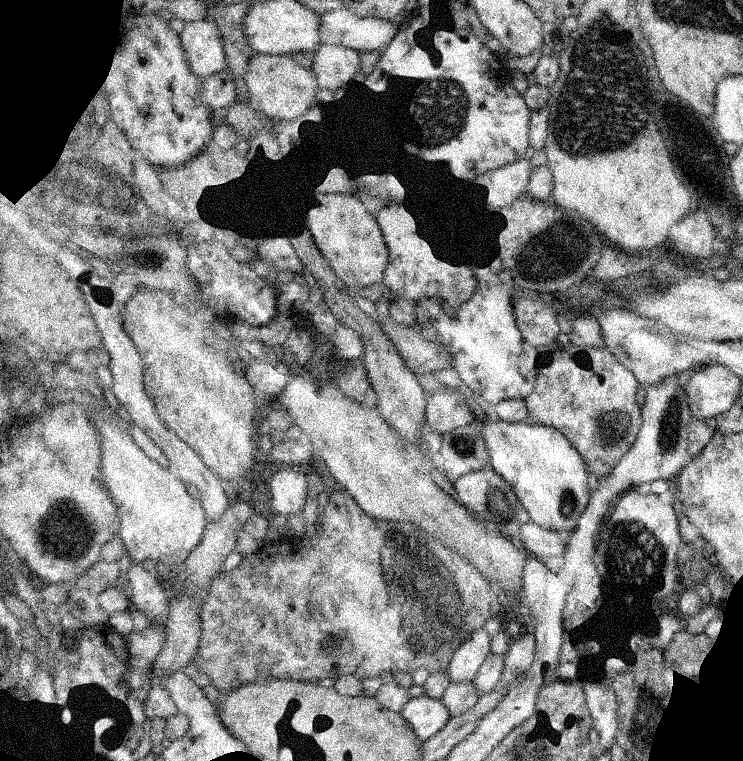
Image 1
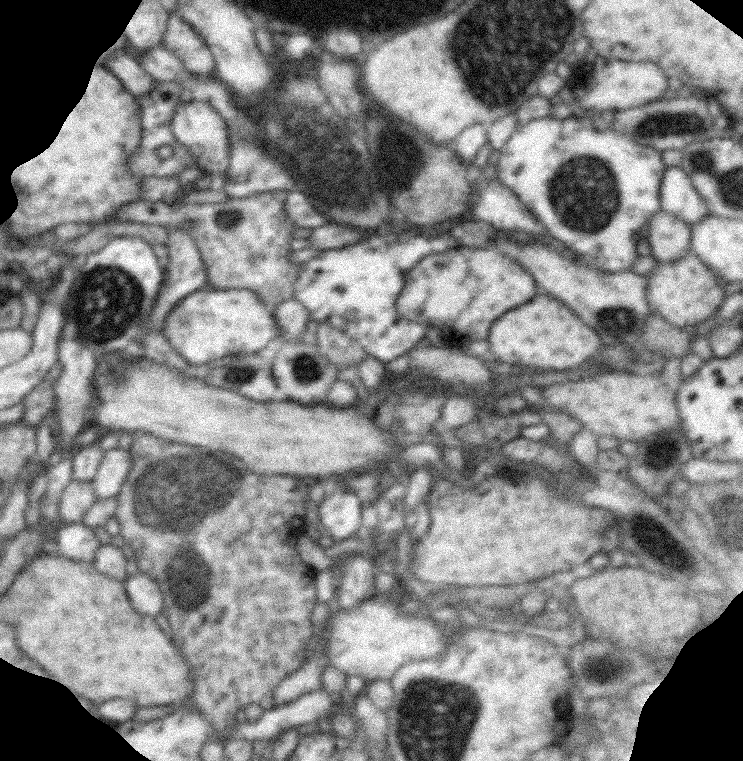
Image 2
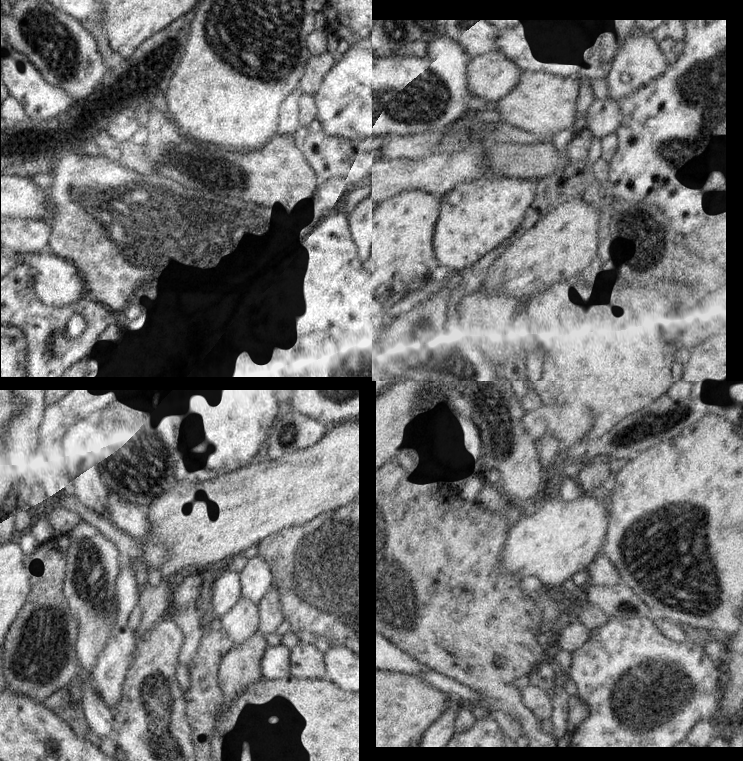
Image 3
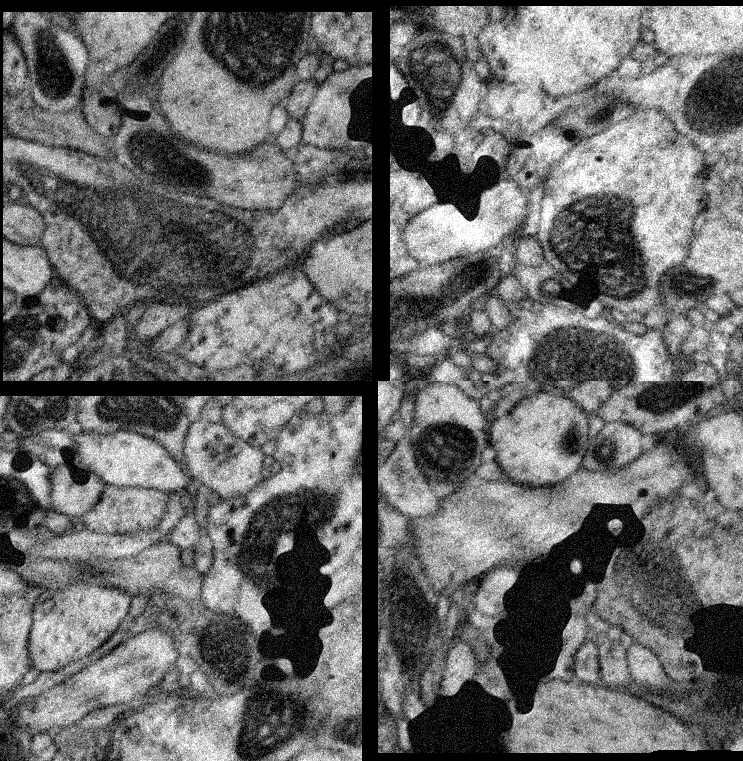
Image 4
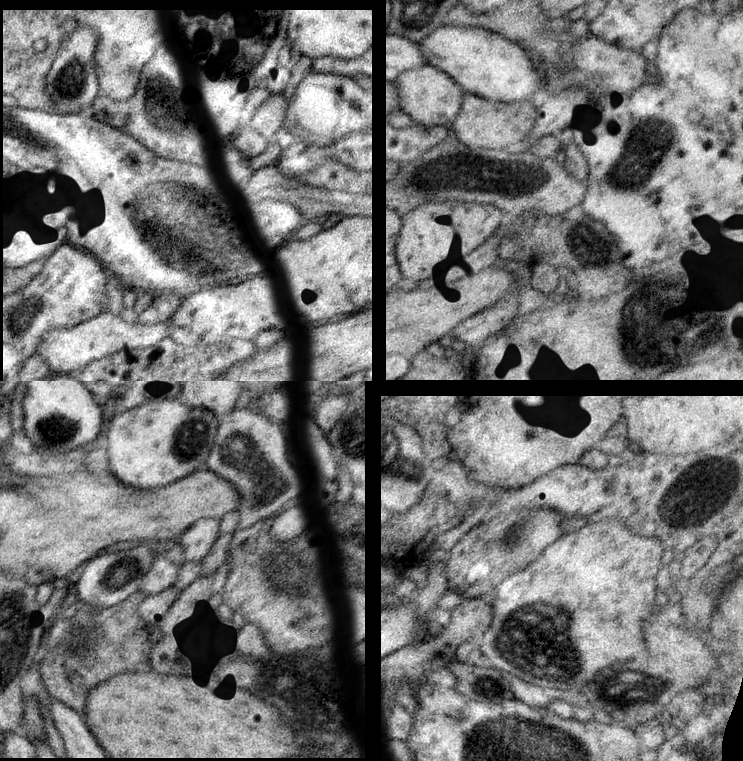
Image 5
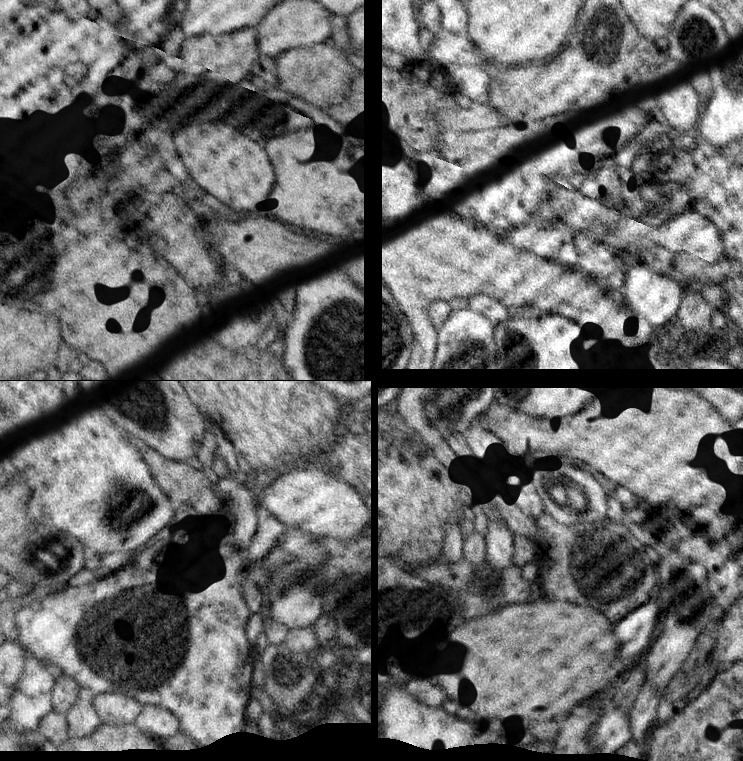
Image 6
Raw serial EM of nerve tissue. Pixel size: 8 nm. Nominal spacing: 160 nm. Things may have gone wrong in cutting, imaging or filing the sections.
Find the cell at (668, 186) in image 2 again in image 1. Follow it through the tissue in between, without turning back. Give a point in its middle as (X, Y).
(341, 27)

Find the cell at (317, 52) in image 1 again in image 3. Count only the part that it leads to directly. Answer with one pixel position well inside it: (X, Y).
(491, 76)

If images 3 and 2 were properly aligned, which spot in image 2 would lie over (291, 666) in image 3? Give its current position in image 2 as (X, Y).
(95, 552)

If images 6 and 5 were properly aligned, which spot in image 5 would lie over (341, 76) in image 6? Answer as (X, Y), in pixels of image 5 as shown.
(353, 148)

